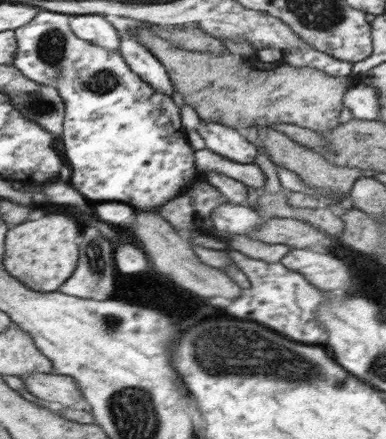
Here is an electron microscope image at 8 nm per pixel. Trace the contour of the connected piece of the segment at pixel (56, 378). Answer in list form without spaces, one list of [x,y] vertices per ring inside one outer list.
[[[31,373],[21,377],[21,380],[31,395],[48,401],[52,407],[75,405],[81,395],[75,380],[67,375]]]

